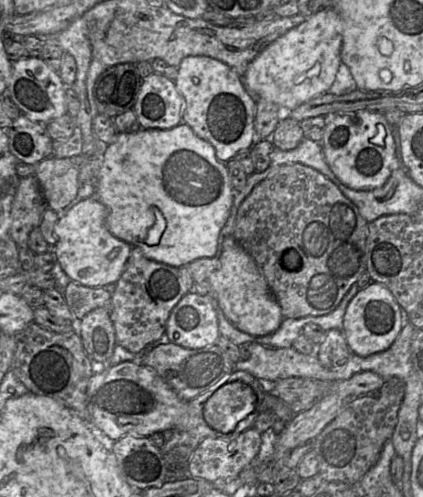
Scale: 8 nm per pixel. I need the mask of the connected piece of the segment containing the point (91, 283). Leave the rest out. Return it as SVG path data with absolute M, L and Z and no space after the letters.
M96 195L87 198L76 198L64 211L57 212L59 220L54 226L56 234L55 255L65 273L71 281L78 282L87 287L103 287L117 283L121 277L124 266L130 256L132 246L114 237L106 227L106 208L96 198Z

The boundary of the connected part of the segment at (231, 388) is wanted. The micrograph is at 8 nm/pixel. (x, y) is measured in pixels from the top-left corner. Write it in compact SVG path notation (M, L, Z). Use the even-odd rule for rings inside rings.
M233 381L220 387L204 404L203 415L206 422L215 430L223 433L235 430L241 420L253 412L257 394L247 383Z

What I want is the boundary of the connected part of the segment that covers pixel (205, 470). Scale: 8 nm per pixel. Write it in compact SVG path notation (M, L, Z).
M255 428L247 429L236 438L206 437L193 451L186 469L195 479L217 481L239 475L257 457L263 442L263 433Z

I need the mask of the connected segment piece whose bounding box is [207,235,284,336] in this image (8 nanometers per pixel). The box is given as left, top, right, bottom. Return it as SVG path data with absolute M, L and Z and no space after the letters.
M233 235L225 237L216 268L207 280L211 286L211 297L217 300L225 316L242 331L262 336L276 331L281 325L284 319L281 307L272 295L262 271Z

